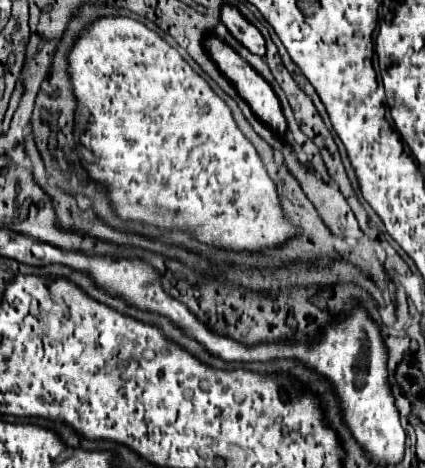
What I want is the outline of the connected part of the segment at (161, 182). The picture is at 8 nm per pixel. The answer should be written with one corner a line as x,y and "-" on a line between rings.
109,16
101,18
95,24
91,24
77,44
73,46
69,54
69,68
71,68
71,80
75,88
75,96
79,100
79,110
77,110
77,140
79,140
79,152
81,152
81,162
87,168
89,176
95,180
101,180
109,186
109,196
111,202
115,204
117,216
121,220
141,220
145,224
157,226
161,230
171,230
171,228
181,228
193,232
201,242
219,246
219,248
231,248
231,250
261,250
265,246
275,246
291,238
297,230
283,218
283,208
279,204
275,184
265,172
265,166
261,158
257,156
257,150
253,144
243,136
243,132
237,128
231,110
227,104
211,90
211,86
197,74
193,68
179,56
175,48
171,48
157,32
149,30
145,24
127,18
127,16

